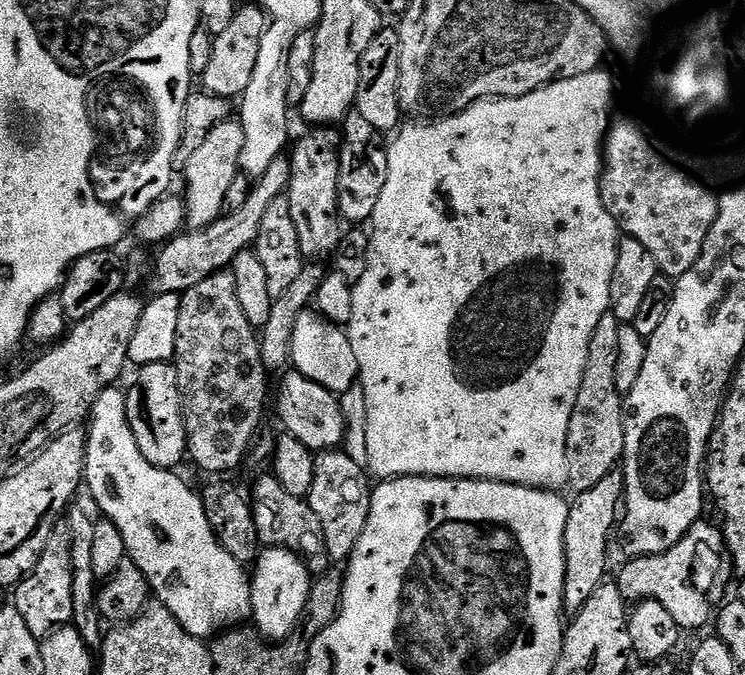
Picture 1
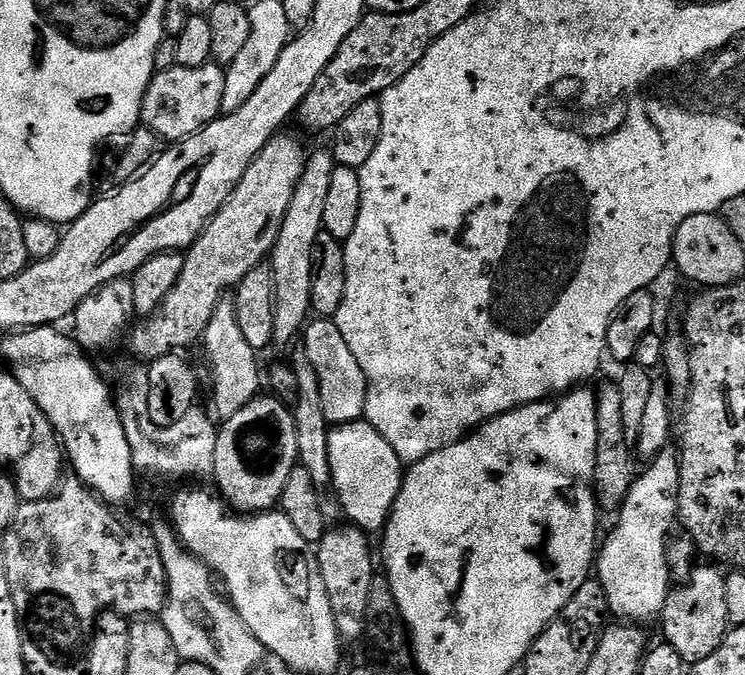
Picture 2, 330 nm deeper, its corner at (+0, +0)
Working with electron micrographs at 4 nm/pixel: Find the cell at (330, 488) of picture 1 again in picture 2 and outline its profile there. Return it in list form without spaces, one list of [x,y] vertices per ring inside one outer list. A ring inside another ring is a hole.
[[[332,526],[325,531],[324,536],[320,540],[318,547],[315,549],[316,561],[320,564],[320,573],[322,574],[322,582],[326,582],[326,598],[330,598],[330,610],[334,610],[334,622],[336,623],[336,629],[340,635],[341,641],[348,642],[348,640],[364,640],[366,633],[364,631],[364,615],[366,614],[366,601],[370,598],[370,582],[374,575],[374,569],[372,569],[372,548],[368,545],[370,540],[369,533],[363,532],[360,528],[355,526],[347,526],[348,528],[336,528],[340,526]]]

